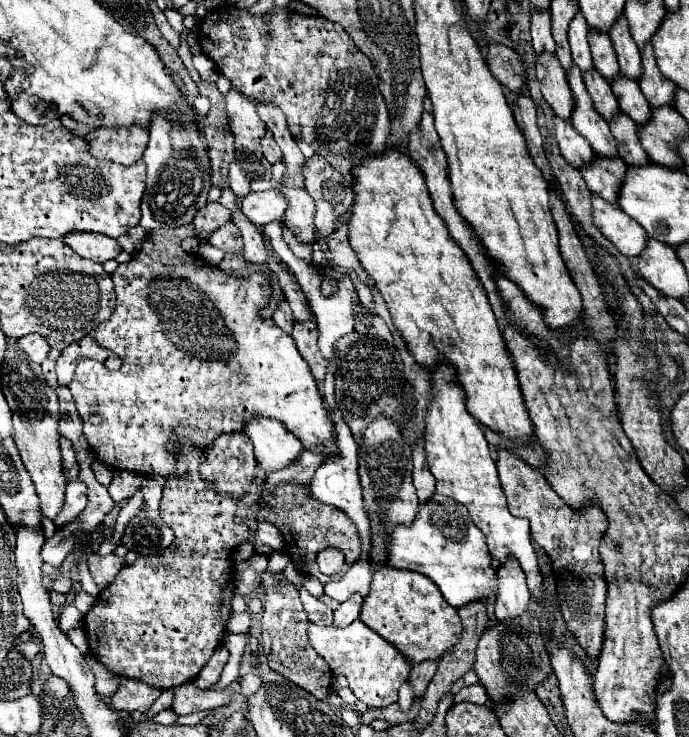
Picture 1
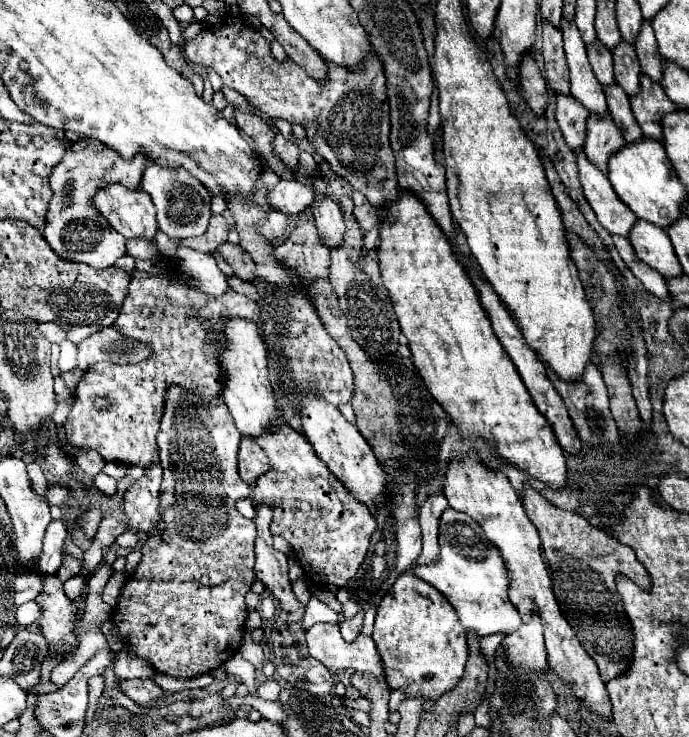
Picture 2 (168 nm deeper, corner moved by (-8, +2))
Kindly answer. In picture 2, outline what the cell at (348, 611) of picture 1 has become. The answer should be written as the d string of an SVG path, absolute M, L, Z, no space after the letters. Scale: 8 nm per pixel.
M357 614L357 616L353 616L351 620L339 622L339 630L341 630L341 634L343 634L343 638L345 638L347 642L353 642L353 640L357 638L357 634L361 632L361 624L363 624L363 616Z

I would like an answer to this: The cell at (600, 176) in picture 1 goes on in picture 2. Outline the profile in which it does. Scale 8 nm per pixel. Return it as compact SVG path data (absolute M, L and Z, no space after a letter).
M609 114L605 118L589 116L589 120L587 120L587 142L583 146L583 152L595 168L599 168L607 176L607 172L609 172L607 162L609 162L611 154L615 154L623 146L625 146L625 138L623 138L621 130L613 124Z

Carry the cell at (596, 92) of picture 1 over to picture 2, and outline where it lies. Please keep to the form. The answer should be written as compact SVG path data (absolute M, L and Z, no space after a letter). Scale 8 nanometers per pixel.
M595 40L587 48L587 56L589 56L591 68L593 68L599 84L603 84L603 86L615 84L615 78L613 78L613 54L607 52L607 48L599 40Z

